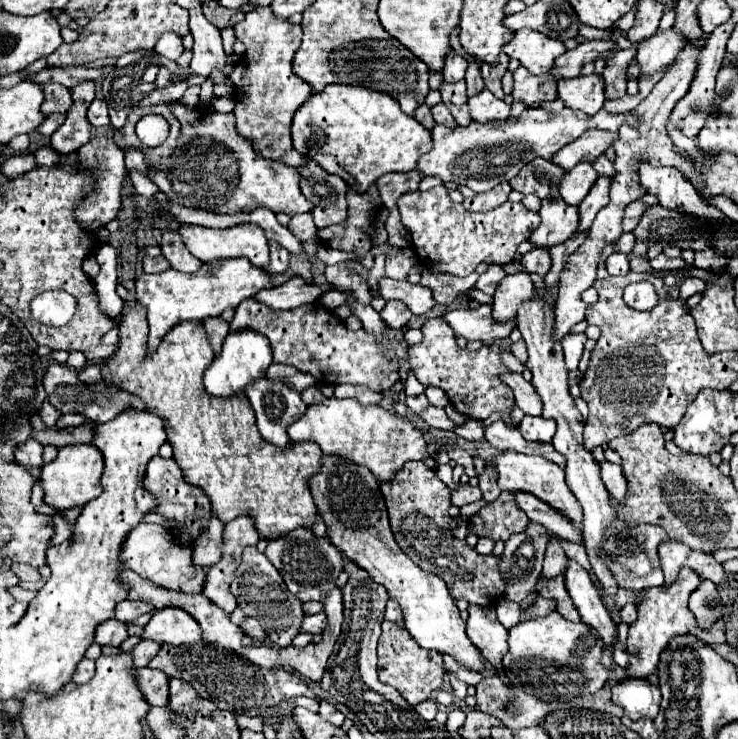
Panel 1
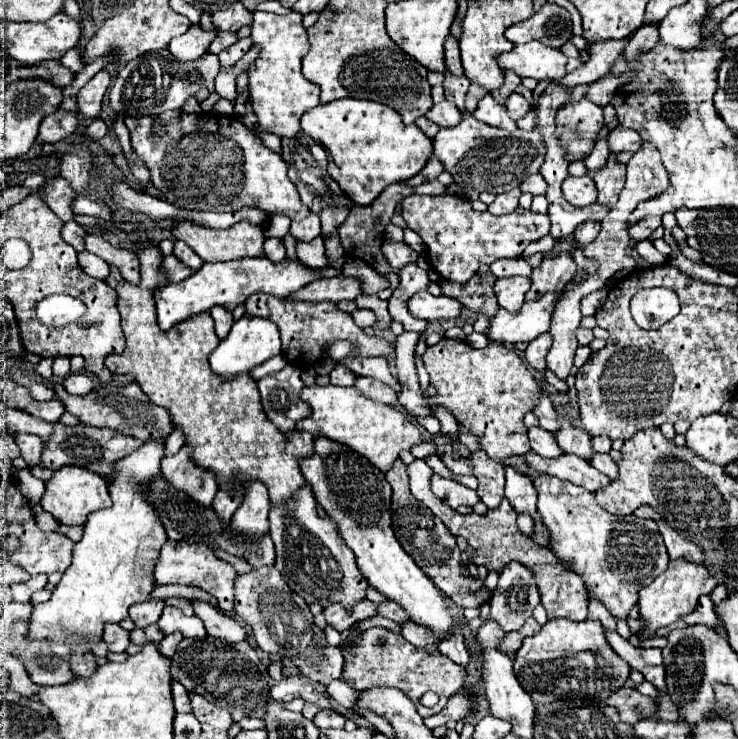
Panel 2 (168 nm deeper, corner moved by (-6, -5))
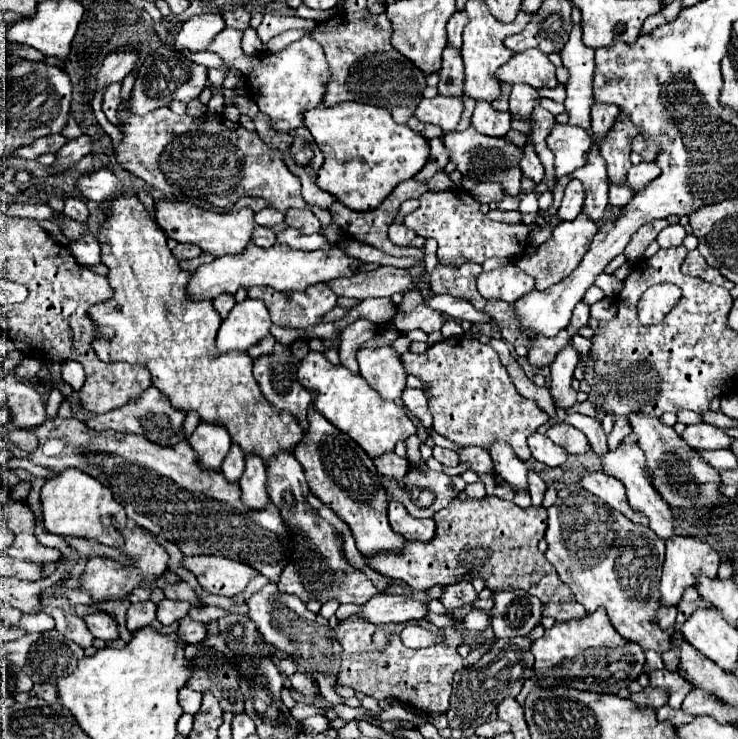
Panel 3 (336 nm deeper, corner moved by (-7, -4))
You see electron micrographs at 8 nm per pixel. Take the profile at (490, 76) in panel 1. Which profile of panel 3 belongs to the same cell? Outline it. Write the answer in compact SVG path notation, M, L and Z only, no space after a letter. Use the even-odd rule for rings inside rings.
M502 83L502 95L500 95L496 101L492 101L492 103L490 103L490 105L492 105L492 109L496 109L496 111L508 111L510 91L512 91L512 87L510 87L508 83Z

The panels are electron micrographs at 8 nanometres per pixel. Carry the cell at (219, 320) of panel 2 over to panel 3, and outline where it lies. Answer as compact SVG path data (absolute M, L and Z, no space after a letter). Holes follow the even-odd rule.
M222 293L220 297L216 297L214 299L214 307L216 307L216 311L220 313L220 317L222 319L226 319L226 315L230 313L230 309L234 307L234 295L228 295L228 293Z

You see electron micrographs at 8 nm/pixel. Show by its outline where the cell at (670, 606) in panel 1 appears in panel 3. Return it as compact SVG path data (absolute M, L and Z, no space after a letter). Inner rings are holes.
M672 537L672 539L664 541L664 543L666 543L666 561L664 561L662 579L660 579L660 593L662 593L660 603L662 605L678 605L678 601L682 599L684 589L696 585L694 575L698 571L702 571L708 577L716 577L720 557L708 543L704 543L698 537Z

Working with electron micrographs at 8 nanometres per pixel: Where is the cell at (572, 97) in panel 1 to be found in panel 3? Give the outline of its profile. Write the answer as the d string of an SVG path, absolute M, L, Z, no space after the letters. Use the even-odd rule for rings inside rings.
M556 123L548 135L548 149L552 149L556 161L556 179L572 175L576 169L584 167L590 145L592 139L582 127Z

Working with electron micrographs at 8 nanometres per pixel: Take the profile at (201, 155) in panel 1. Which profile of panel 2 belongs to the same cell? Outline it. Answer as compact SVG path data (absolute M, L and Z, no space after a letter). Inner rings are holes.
M169 110L159 120L167 124L167 136L155 144L151 124L155 118L125 118L131 130L131 146L145 160L153 186L167 202L209 212L237 212L245 206L261 208L269 214L283 214L291 220L303 220L309 208L301 202L297 188L287 178L289 164L271 152L255 132L241 124L235 116L223 114L185 114Z

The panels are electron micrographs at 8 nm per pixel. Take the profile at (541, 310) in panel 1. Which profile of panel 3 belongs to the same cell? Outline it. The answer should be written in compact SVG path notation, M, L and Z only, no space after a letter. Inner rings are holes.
M580 213L574 221L558 223L554 227L550 239L546 243L542 243L532 257L516 259L516 265L524 273L528 273L528 275L532 275L536 279L536 289L548 289L550 285L562 281L564 277L568 277L576 269L576 265L580 263L580 259L588 251L588 245L592 241L592 237L596 235L596 231L598 231L598 225L586 213Z

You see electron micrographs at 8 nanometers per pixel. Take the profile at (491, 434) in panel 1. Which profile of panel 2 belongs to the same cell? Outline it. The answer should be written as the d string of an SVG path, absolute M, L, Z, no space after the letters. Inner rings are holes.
M529 450L523 458L525 458L527 466L535 468L537 472L565 478L577 486L583 486L589 492L595 492L611 482L605 474L597 472L587 460L573 456L573 454L561 454L557 458L543 458L543 456L535 454L533 450Z

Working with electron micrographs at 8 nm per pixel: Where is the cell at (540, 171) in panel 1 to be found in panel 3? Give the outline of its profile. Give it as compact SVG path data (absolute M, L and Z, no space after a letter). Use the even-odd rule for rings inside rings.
M530 139L524 145L524 157L520 159L520 169L534 183L542 183L542 179L544 179L544 165L540 165L540 159L536 157L536 151L532 149L532 141Z

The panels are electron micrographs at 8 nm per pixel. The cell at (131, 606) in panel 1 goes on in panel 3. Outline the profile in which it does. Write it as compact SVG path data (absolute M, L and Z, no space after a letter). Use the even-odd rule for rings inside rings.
M152 601L132 603L126 613L126 627L130 633L138 631L144 625L150 625L156 619L156 605Z

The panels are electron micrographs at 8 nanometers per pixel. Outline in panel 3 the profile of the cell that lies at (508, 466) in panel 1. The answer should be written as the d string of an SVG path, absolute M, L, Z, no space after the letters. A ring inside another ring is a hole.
M570 485L558 491L558 501L548 507L548 529L544 539L548 541L546 559L588 613L606 607L614 629L624 639L656 653L670 649L670 633L656 627L664 541L656 537L650 527L628 521L584 487Z

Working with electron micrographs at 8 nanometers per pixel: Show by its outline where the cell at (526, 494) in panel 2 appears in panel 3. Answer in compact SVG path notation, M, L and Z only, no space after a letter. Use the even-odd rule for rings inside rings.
M496 441L496 445L492 445L492 449L488 449L494 469L496 473L508 481L516 491L520 489L528 489L526 483L526 475L528 475L528 465L524 461L520 461L516 457L516 453L512 453L512 449L508 449L508 445L504 445L504 441Z

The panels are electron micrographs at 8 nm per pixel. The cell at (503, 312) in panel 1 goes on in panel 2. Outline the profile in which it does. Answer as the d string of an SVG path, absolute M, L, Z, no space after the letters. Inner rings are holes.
M511 276L511 278L497 278L493 290L497 294L497 302L501 308L509 312L519 312L529 286L531 286L529 278Z

